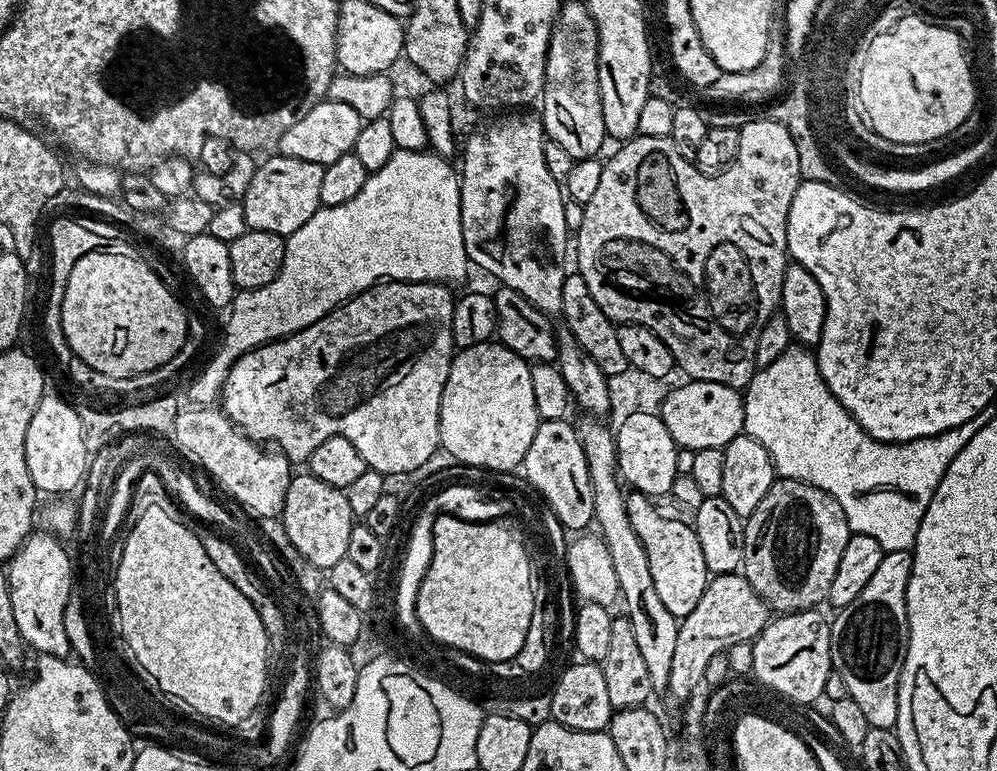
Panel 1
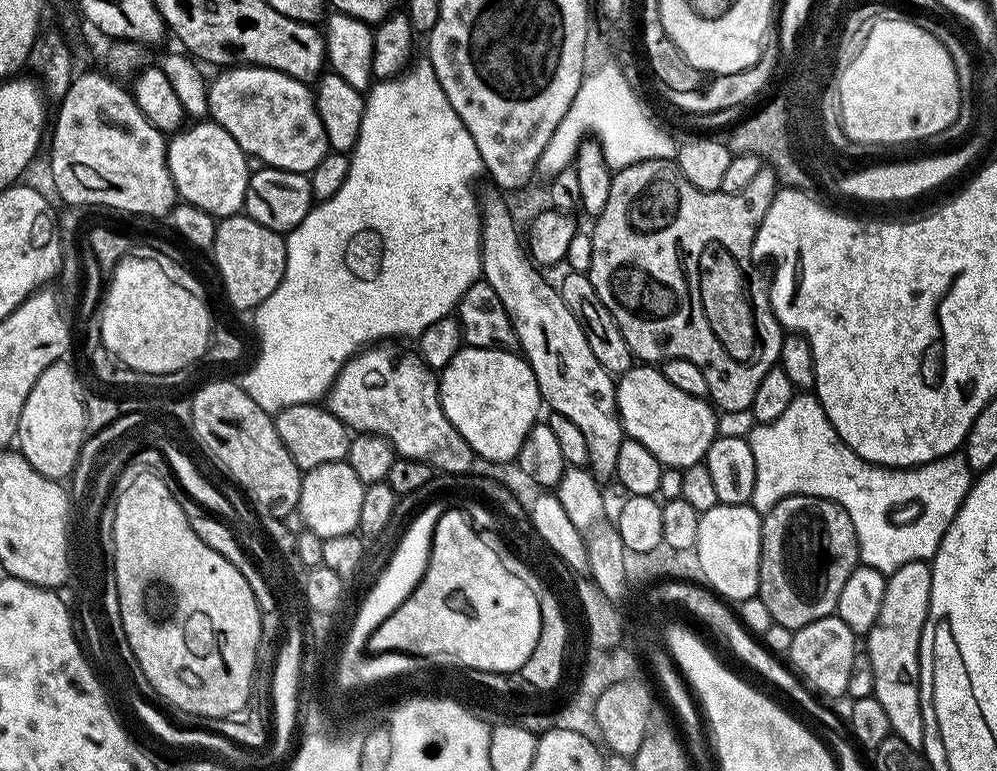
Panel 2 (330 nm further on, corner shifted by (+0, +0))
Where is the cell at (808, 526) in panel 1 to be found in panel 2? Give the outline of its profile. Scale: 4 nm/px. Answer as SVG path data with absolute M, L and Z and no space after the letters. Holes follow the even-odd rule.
M787 496L785 500L779 500L763 517L762 527L764 538L760 542L760 600L766 602L766 610L770 610L773 624L781 624L790 629L798 629L802 626L810 626L810 622L818 622L818 618L826 618L833 615L838 602L838 594L842 594L842 586L846 586L846 578L861 563L860 547L856 541L856 531L846 514L833 500L820 500L816 496Z

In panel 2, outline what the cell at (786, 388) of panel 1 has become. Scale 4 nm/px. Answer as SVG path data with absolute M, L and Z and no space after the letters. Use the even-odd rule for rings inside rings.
M797 394L781 417L769 424L756 424L753 429L752 436L747 437L750 450L754 450L756 471L756 485L750 501L752 507L766 514L787 496L816 496L820 500L833 500L839 508L846 510L854 526L861 561L885 574L894 573L915 560L931 561L974 483L968 459L959 451L914 468L885 468L882 464L863 460L836 433L826 410L812 394Z

